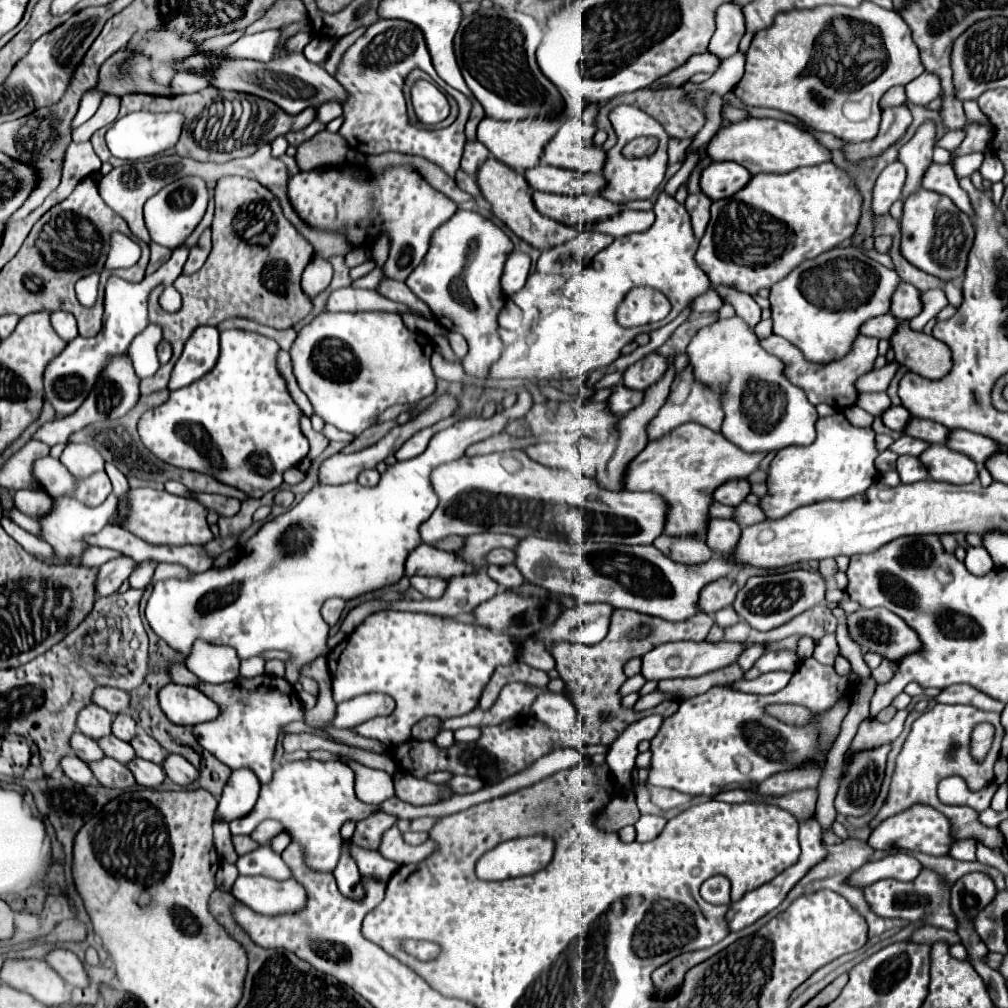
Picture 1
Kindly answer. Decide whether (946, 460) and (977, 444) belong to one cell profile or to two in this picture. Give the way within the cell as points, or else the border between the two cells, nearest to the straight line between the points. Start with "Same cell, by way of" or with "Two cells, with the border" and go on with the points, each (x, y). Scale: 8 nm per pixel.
Two cells, with the border (946, 445), (947, 447), (950, 447), (950, 450), (960, 451), (962, 454), (967, 455), (967, 457), (970, 457), (976, 463), (976, 466), (979, 467)

